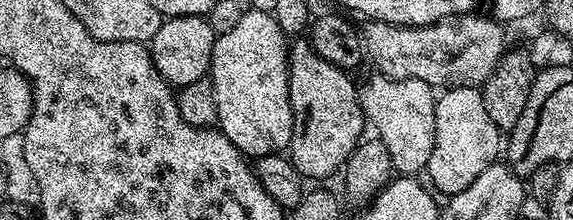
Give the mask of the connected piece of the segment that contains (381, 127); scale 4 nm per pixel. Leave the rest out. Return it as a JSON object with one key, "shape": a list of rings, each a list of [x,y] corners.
{"shape":[[[373,71],[370,72],[371,75],[365,78],[362,82],[358,84],[358,97],[360,99],[360,107],[365,115],[365,120],[370,125],[371,129],[375,129],[374,133],[378,140],[381,140],[385,147],[387,147],[388,155],[391,157],[392,165],[394,170],[401,174],[402,176],[412,176],[420,174],[428,166],[430,157],[434,151],[434,141],[435,141],[435,107],[437,106],[437,93],[434,86],[425,83],[423,80],[419,79],[405,79],[405,80],[391,80],[387,76],[383,76],[381,73]]]}

